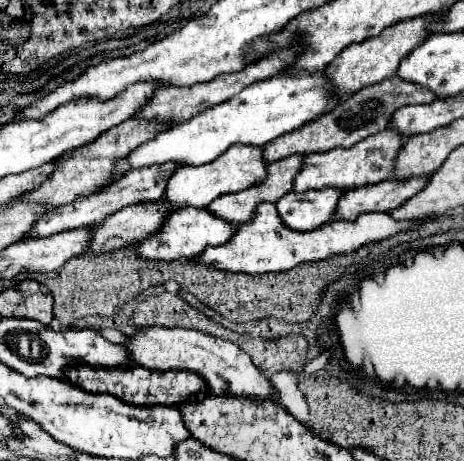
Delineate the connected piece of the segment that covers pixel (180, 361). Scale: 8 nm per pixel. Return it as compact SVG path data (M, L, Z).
M149 326L141 328L135 336L129 336L129 354L137 366L149 370L191 370L197 372L209 386L213 394L231 394L241 398L251 398L255 402L263 400L277 400L273 384L267 380L257 366L253 366L251 358L243 354L241 348L235 344L201 334L197 330L185 328L159 328Z

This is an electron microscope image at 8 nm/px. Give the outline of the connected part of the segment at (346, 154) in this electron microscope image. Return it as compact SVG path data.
M387 128L379 134L373 134L371 138L365 138L363 142L355 144L353 148L335 148L331 152L321 154L307 154L303 158L303 170L295 178L295 192L305 190L319 190L325 186L337 186L337 188L359 188L365 184L377 184L393 176L395 158L399 148L403 146L401 134L393 128Z

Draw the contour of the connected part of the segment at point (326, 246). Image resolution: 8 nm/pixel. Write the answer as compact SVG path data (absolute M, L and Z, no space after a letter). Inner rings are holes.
M263 202L253 218L253 222L241 224L239 230L235 232L235 236L227 244L215 246L215 248L211 246L195 260L201 264L219 268L219 270L229 270L229 272L245 272L245 274L285 272L299 264L319 262L319 260L339 256L339 254L351 254L369 242L379 242L379 240L391 238L399 232L419 228L421 224L423 222L419 222L419 220L417 222L399 222L399 220L391 218L391 214L387 214L387 212L377 212L377 214L361 214L355 222L331 220L317 230L297 232L283 224L283 220L279 218L273 204Z

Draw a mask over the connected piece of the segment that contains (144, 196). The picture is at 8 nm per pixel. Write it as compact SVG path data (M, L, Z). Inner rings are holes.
M147 166L147 170L131 170L131 174L123 174L123 178L115 180L113 184L109 184L107 188L103 188L101 192L89 196L89 198L79 198L67 206L57 206L47 210L45 216L41 216L35 224L33 230L29 232L31 238L45 238L45 236L53 236L57 232L65 232L65 230L75 230L75 228L85 228L85 226L93 226L103 222L103 218L119 212L125 206L131 204L139 204L139 202L155 202L165 194L167 188L167 178L171 174L175 174L179 166Z

